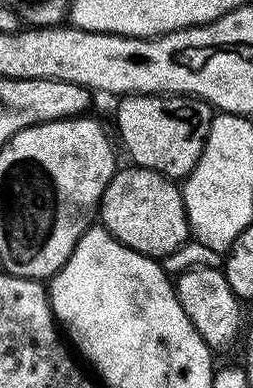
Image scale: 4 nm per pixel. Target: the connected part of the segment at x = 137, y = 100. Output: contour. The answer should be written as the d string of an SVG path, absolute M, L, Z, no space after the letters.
M127 94L117 101L114 120L118 123L116 136L130 155L135 168L147 168L178 182L196 166L208 138L212 109L196 96L169 94Z

